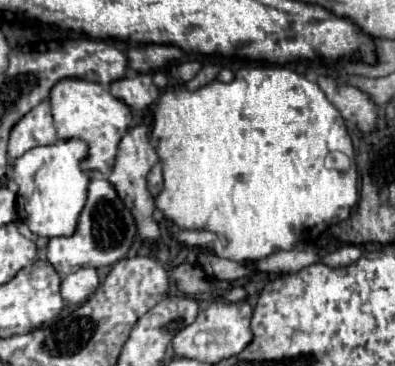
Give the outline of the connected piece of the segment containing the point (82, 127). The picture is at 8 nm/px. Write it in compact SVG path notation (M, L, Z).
M61 79L51 89L51 113L53 113L57 137L61 141L81 139L89 145L89 157L81 161L81 169L111 173L117 145L121 137L127 133L127 129L131 127L131 109L123 101L115 99L99 83L91 83L83 79Z

